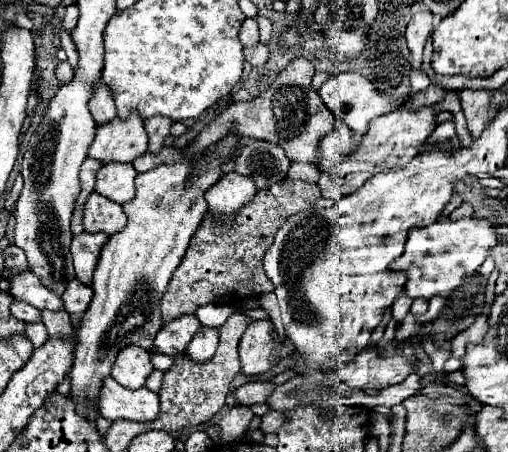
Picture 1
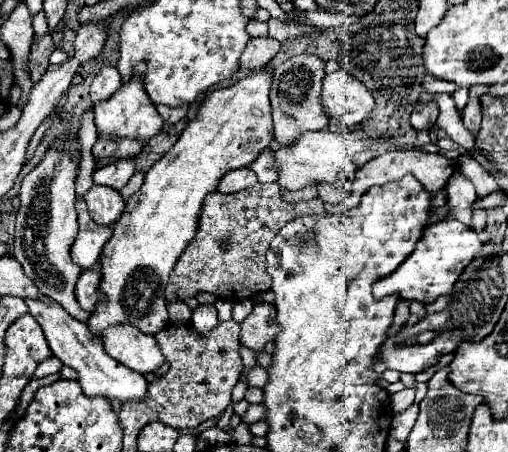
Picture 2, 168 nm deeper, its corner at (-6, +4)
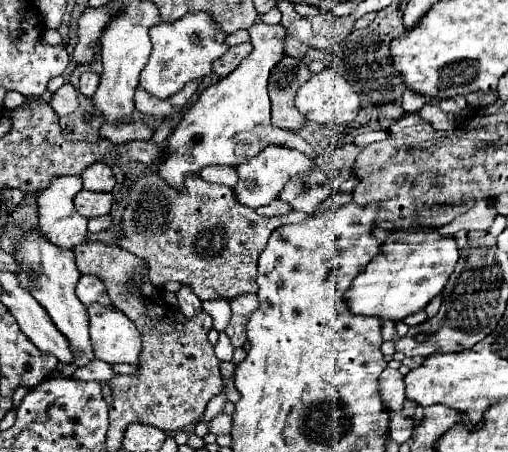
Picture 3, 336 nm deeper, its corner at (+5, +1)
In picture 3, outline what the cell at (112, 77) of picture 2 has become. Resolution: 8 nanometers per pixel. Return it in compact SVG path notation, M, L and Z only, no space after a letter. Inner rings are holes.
M85 71L79 79L79 91L85 97L93 97L93 93L97 91L97 85L99 85L99 75L93 71Z

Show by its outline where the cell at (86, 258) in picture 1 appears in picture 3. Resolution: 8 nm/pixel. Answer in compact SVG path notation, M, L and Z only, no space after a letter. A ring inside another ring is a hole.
M67 175L67 177L55 177L51 183L37 193L37 213L39 213L39 231L57 247L61 249L73 249L79 243L87 241L87 219L81 217L73 207L73 197L81 191L81 177L79 175Z

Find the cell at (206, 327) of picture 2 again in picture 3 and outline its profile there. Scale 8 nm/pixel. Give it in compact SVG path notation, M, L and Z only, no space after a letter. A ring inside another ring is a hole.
M181 285L181 289L175 293L175 297L177 297L177 307L181 309L181 313L185 317L193 317L197 311L203 309L199 297L191 291L189 285Z

